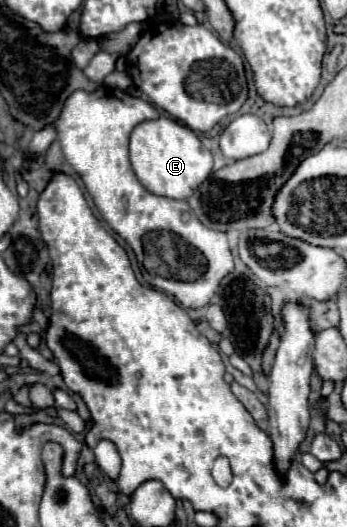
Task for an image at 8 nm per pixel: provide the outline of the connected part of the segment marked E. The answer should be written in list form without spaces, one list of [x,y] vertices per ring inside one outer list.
[[[159,117],[139,123],[131,131],[129,157],[137,179],[143,187],[155,195],[165,195],[171,199],[187,199],[203,179],[211,173],[213,155],[201,143],[201,139],[183,123],[171,117]]]

